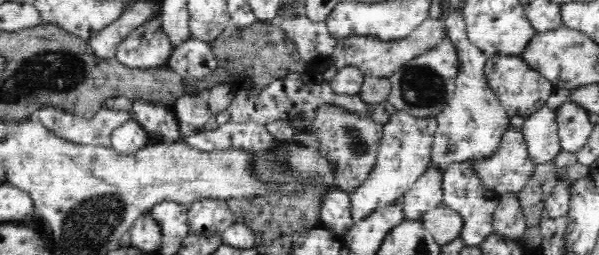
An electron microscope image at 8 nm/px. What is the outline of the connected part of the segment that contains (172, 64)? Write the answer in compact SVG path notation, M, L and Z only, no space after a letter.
M190 34L185 41L173 47L166 67L185 78L195 79L212 73L218 62L210 44Z

